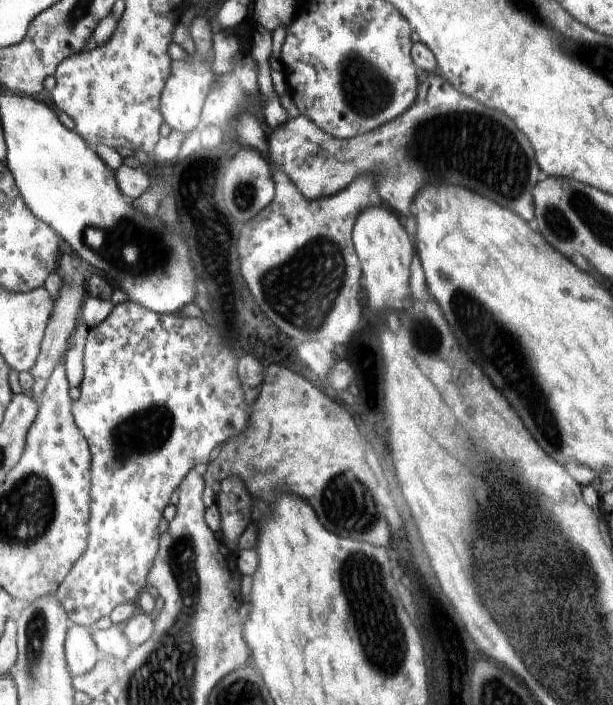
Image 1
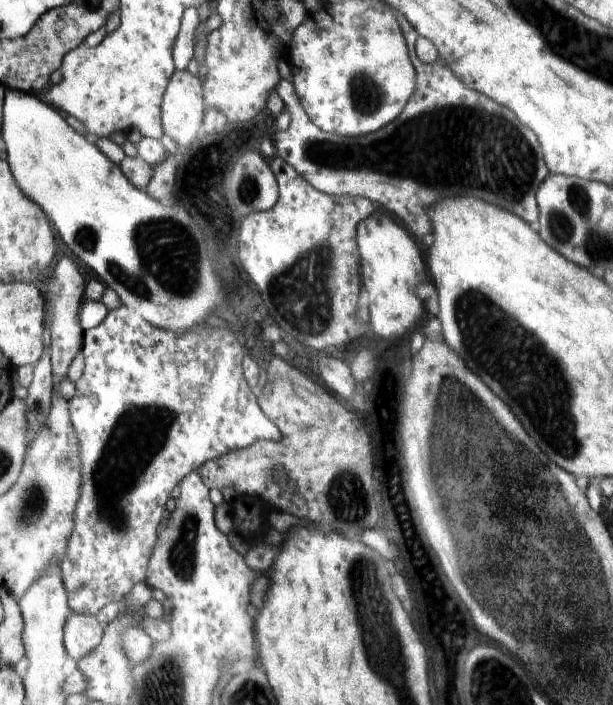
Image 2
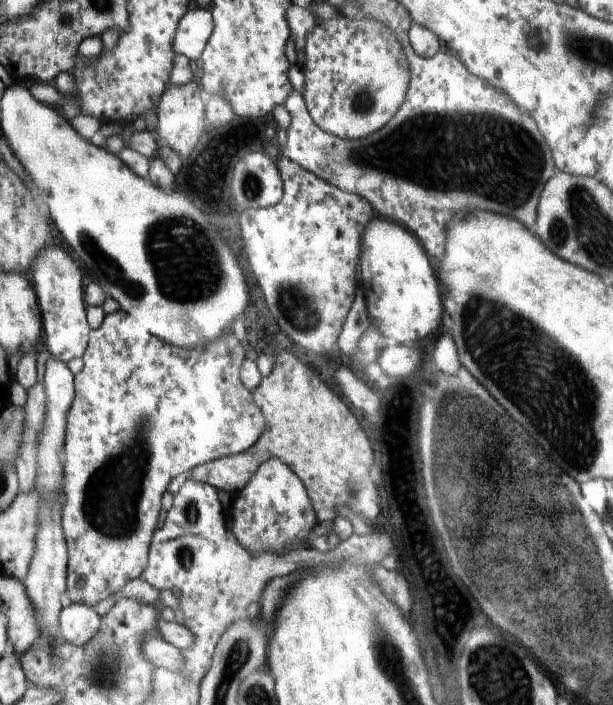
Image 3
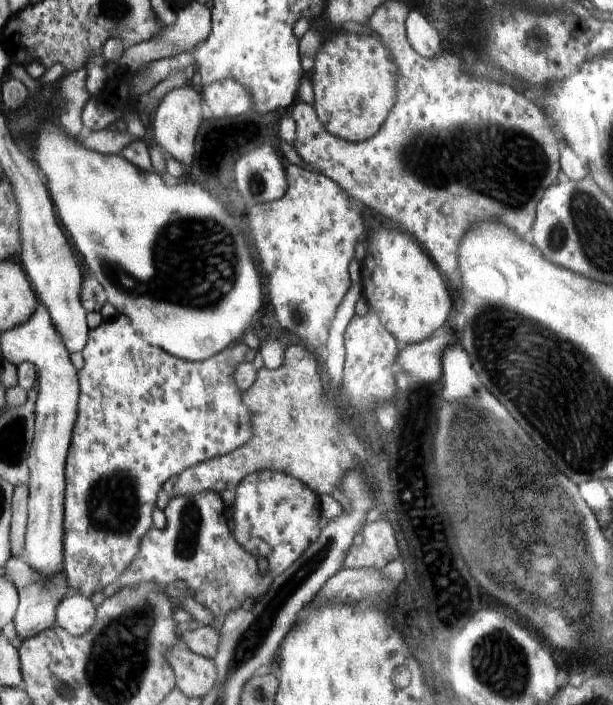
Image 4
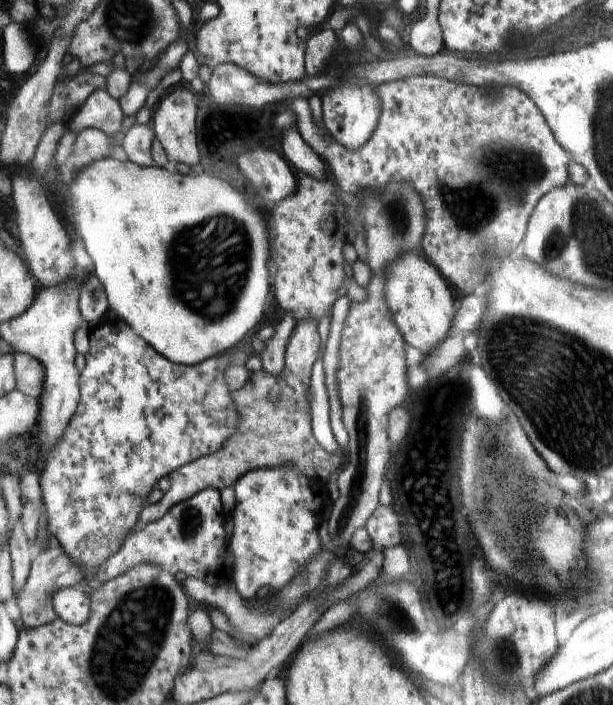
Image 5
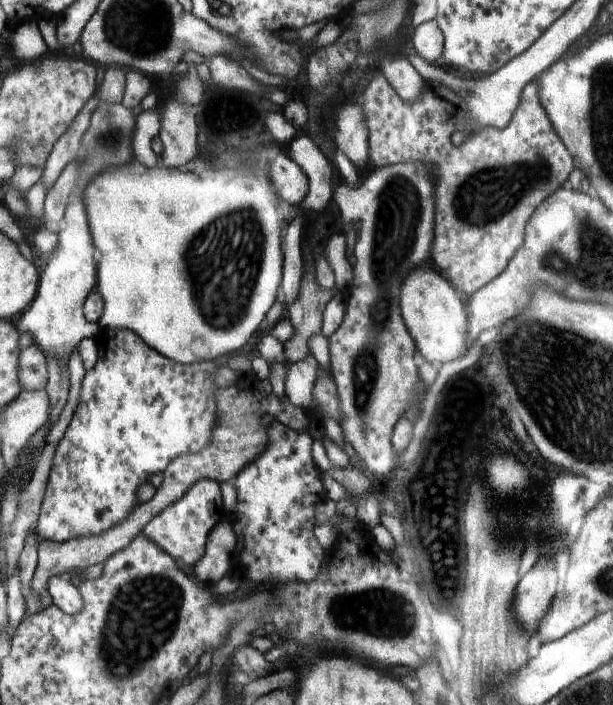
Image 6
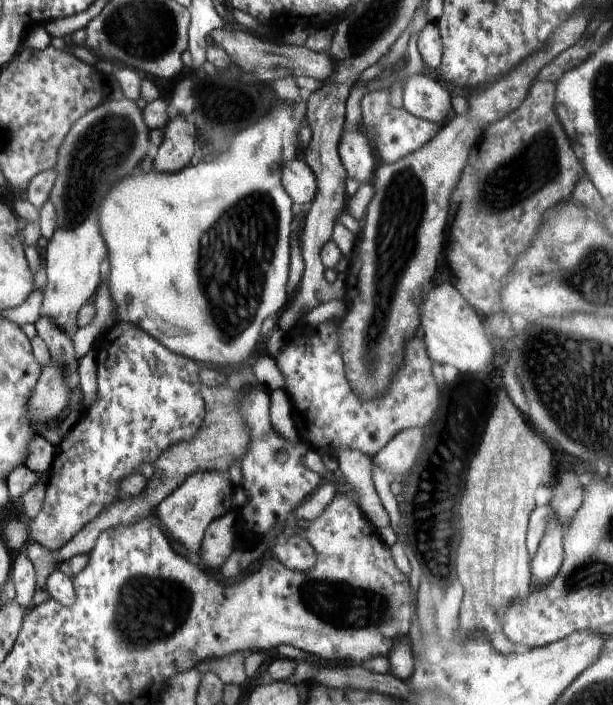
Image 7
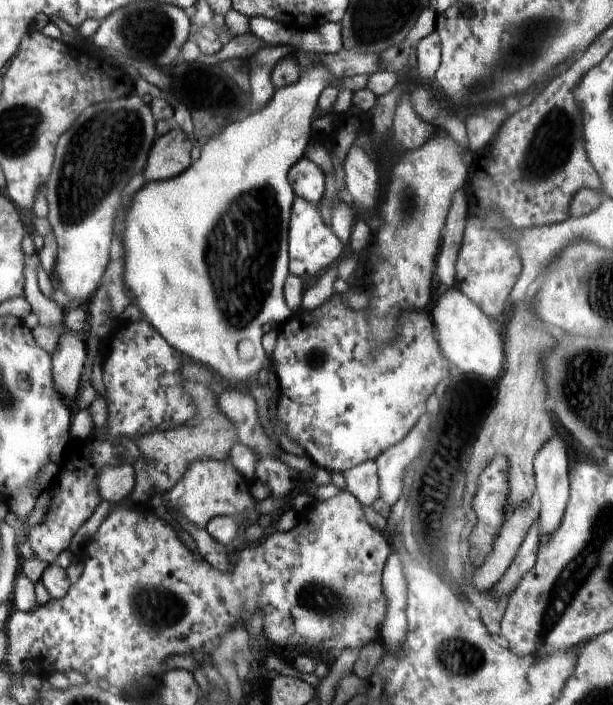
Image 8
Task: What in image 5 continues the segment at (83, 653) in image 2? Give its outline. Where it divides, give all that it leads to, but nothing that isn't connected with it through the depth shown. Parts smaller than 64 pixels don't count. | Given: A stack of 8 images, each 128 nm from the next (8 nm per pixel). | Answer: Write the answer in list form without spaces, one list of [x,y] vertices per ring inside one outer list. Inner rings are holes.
[[[64,588],[55,596],[56,612],[59,617],[68,621],[68,624],[84,626],[92,618],[92,598],[78,588]]]

